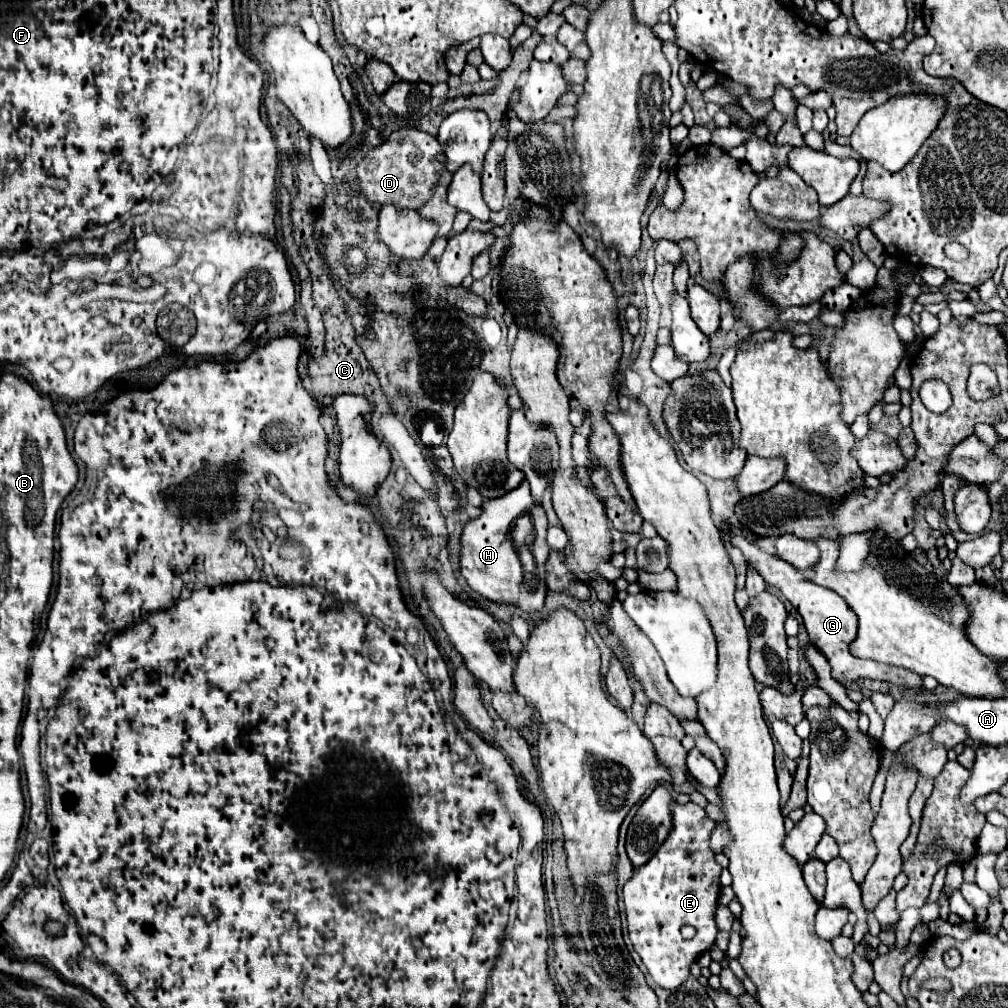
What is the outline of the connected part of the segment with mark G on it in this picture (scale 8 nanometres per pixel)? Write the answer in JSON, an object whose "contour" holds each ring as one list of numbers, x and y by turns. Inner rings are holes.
{"contour":[[739,533,731,535,731,543,743,551,743,555,749,561,749,565,755,571,759,571,759,575,771,587,781,589,781,593,791,601,791,605,795,607,795,611,803,617,803,625,807,627,811,643,827,657,827,661,831,665,831,675,839,683,849,685,849,683,857,681,857,679,861,679,861,677,867,677,867,679,879,679,879,681,887,681,887,683,903,685,903,687,921,687,923,685,923,677,917,675,917,673,911,673,911,671,901,669,901,667,885,665,885,663,857,659,857,657,851,655,849,645,851,645,851,639,855,639,857,621,855,621,855,613,851,613,851,609,847,609,843,597,839,597,837,593,831,593,831,589,815,585,799,569,795,569,793,565,789,565,787,561,783,561,783,559,779,559,775,555,769,555,769,553,761,551,757,545,753,545,747,537,743,537]]}

